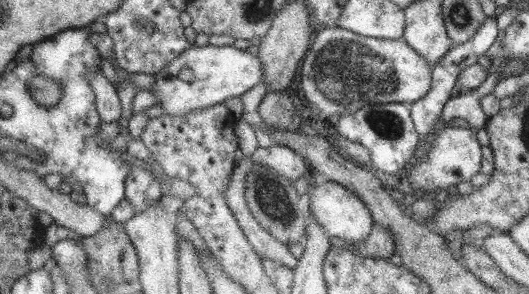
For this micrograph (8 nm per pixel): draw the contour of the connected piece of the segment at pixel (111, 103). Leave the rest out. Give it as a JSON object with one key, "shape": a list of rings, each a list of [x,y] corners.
{"shape":[[[101,71],[88,73],[85,80],[94,94],[95,110],[101,122],[111,123],[118,121],[121,106],[117,98],[116,88],[102,76]]]}

